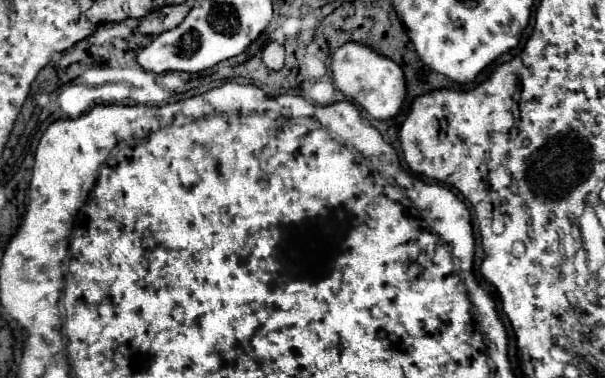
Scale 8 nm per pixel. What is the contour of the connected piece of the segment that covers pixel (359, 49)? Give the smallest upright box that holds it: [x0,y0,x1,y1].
[330,42,406,120]

